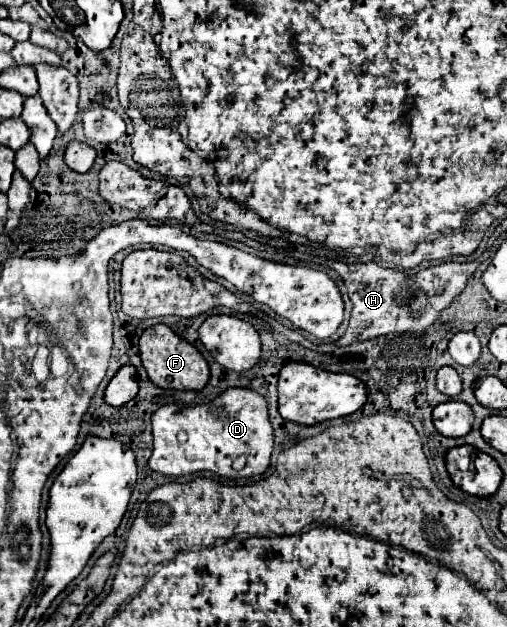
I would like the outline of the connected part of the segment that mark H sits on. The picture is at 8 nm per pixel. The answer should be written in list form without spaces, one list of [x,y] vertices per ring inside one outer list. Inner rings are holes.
[[[481,260],[457,264],[457,262],[443,262],[433,268],[419,270],[415,276],[409,276],[399,270],[381,268],[375,262],[369,264],[337,264],[337,274],[343,278],[349,298],[353,302],[349,328],[335,344],[349,346],[353,342],[367,342],[391,332],[405,332],[405,330],[425,330],[433,326],[441,312],[465,290],[467,280],[473,276]]]

